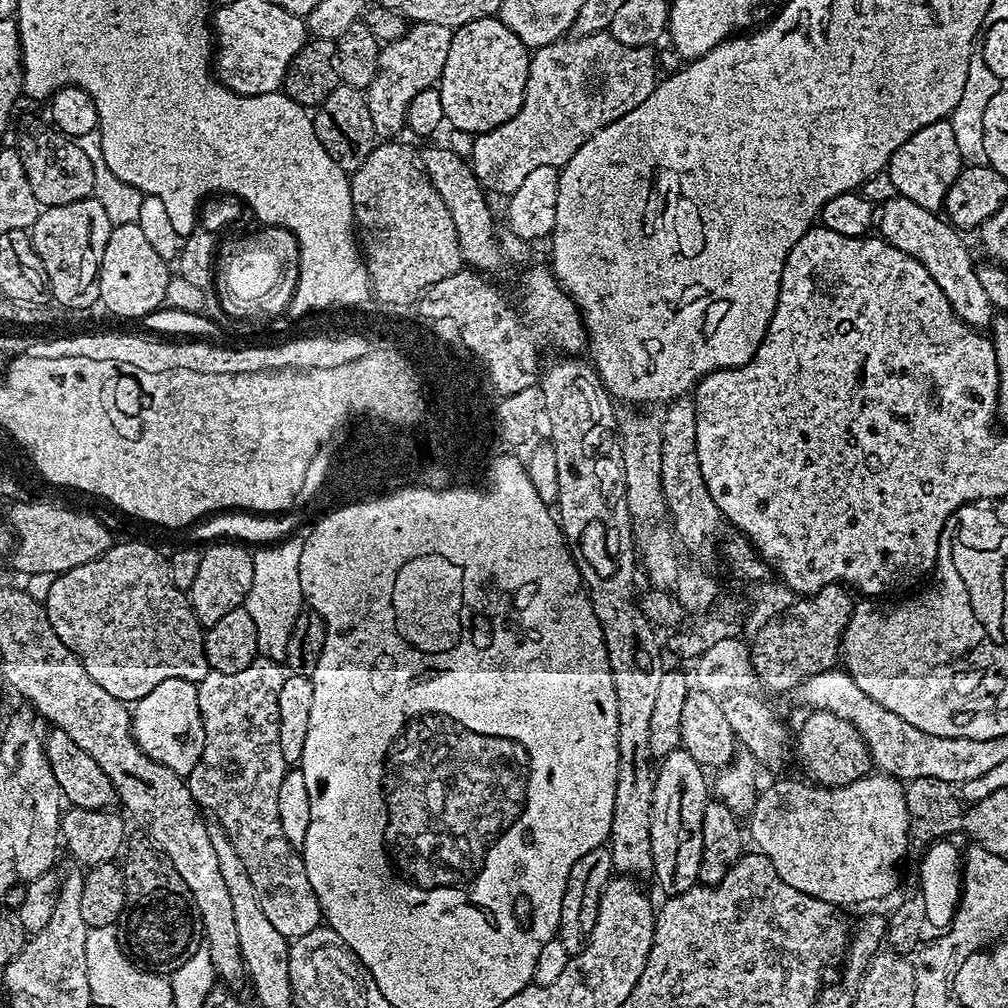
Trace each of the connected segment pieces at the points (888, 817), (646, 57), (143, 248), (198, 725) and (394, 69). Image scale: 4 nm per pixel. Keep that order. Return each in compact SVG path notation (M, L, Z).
M881 772L869 773L861 779L856 779L852 783L836 788L817 786L804 780L800 782L784 779L775 779L774 784L770 785L765 791L763 789L757 795L755 806L748 815L750 834L755 842L753 845L757 848L757 851L770 858L770 862L774 863L774 868L778 871L778 876L796 890L800 890L804 894L810 894L814 898L821 898L823 901L830 902L839 908L845 907L844 904L864 904L890 895L898 884L898 866L906 854L908 844L910 845L911 828L909 826L909 810L906 806L904 784L896 777L887 776Z
M608 30L595 32L589 36L561 38L552 44L535 49L528 62L526 94L518 114L502 126L489 132L481 132L472 144L470 163L478 182L489 193L501 192L504 198L512 195L518 186L538 166L561 169L582 146L602 126L618 122L622 114L630 114L634 106L646 102L658 83L658 56L651 47L635 48L623 45L613 38Z
M134 223L113 227L102 254L99 303L105 304L116 316L141 318L150 314L164 304L170 279L168 268L169 265L150 246L138 225Z
M166 678L166 682L158 682L150 694L135 701L131 709L132 736L136 739L136 745L144 751L154 762L162 762L162 766L170 766L174 774L187 777L198 766L204 749L204 723L202 722L202 710L198 708L198 687L186 682L182 678Z
M434 22L413 23L404 36L381 47L380 69L376 71L372 85L366 89L370 118L374 118L377 137L396 138L400 131L405 131L410 102L440 79L442 66L446 66L446 57L450 54L452 34L453 29L434 26Z

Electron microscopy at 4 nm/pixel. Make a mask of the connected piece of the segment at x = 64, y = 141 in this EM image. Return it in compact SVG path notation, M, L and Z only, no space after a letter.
M34 120L28 123L22 130L16 149L22 158L23 169L29 179L30 190L34 193L35 200L42 208L53 208L58 205L69 205L72 201L89 199L93 195L94 168L92 162L86 157L86 153L79 148L73 137L66 137L47 121Z

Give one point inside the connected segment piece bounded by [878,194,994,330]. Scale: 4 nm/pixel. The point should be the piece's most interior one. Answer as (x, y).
(921, 232)

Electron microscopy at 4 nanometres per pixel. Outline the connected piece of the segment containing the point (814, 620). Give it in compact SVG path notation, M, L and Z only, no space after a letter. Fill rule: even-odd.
M831 584L810 596L796 599L785 612L768 620L756 632L750 644L750 655L761 689L792 694L803 680L837 667L842 656L840 642L854 607L851 595L853 593L845 585Z

